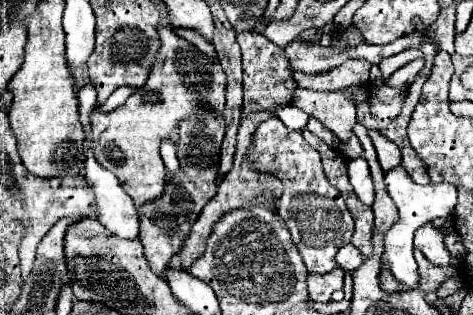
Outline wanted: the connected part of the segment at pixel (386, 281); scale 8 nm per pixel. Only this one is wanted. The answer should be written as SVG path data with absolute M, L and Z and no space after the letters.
M383 267L383 269L381 269L381 287L383 287L385 291L389 291L389 293L397 293L397 291L405 289L403 285L399 285L399 283L393 279L393 275L389 273L389 269L387 269L387 267Z

